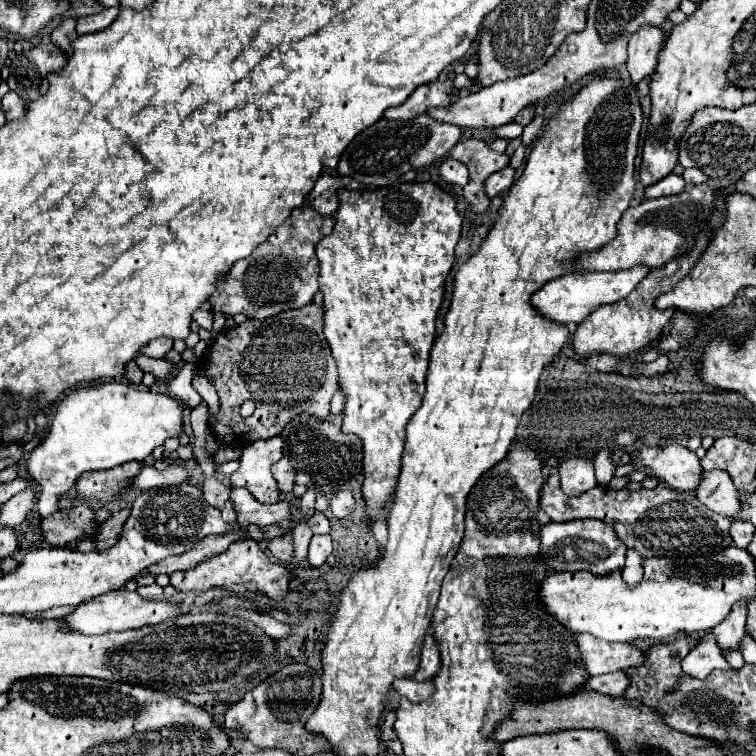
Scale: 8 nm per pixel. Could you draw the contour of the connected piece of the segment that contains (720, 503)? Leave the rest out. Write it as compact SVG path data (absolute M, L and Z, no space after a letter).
M703 470L695 496L709 510L739 520L739 494L725 470Z

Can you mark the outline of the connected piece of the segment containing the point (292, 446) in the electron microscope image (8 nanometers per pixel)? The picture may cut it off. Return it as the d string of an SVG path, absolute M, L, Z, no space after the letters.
M297 414L281 432L281 438L283 438L283 454L289 458L289 462L293 464L295 470L299 472L309 472L315 482L319 486L343 486L347 480L355 478L357 474L363 472L363 444L361 444L361 438L359 436L353 436L353 434L343 434L341 430L341 420L343 420L343 414L331 414L327 416L325 420L319 420L319 418L313 418L311 414Z

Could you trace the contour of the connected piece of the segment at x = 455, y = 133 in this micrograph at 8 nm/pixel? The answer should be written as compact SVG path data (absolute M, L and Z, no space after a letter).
M421 114L413 120L385 120L381 118L377 124L365 128L361 136L357 136L349 148L341 154L337 172L341 176L351 176L357 182L369 188L389 186L399 180L407 170L421 170L439 158L443 158L463 136L461 128L451 124L437 124L427 114Z

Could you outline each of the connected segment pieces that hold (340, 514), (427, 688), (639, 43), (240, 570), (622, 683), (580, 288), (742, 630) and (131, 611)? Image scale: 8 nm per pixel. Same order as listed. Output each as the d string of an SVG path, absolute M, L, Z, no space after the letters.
M337 492L331 496L331 514L335 518L347 518L355 510L355 498L351 492Z
M395 680L393 682L393 690L411 700L411 702L423 702L429 696L433 696L435 688L433 688L433 680L425 680L425 682L415 682L415 680Z
M641 26L629 40L629 58L627 70L633 82L641 82L645 76L651 76L657 68L657 58L667 40L667 34L661 26Z
M243 540L231 544L227 552L223 552L221 556L203 560L197 568L189 572L173 572L171 586L181 592L207 592L209 588L223 588L229 592L255 592L275 602L281 602L289 594L289 578L291 578L289 570L267 558L267 554L259 548L255 540Z
M611 672L611 674L601 674L601 676L589 676L583 682L583 688L607 694L611 698L621 698L627 684L629 684L629 680L627 680L625 672Z
M645 266L619 270L619 272L569 272L561 278L547 282L541 290L537 290L531 296L531 304L543 318L547 318L551 322L559 322L565 326L579 324L595 308L599 308L603 304L613 304L613 302L629 296L635 290L635 286L647 276L647 272L649 272L649 268L645 268Z
M739 600L737 604L733 604L729 616L721 624L717 624L717 628L713 628L713 634L717 636L717 642L723 650L729 650L729 648L737 650L741 636L747 634L745 616L747 616L747 606L743 600Z
M115 590L105 592L103 596L97 596L93 600L81 602L71 614L59 618L69 630L81 632L81 634L105 634L115 630L129 630L129 628L141 628L145 624L157 624L165 620L173 620L179 616L179 606L171 602L159 602L159 600L145 600L137 592L129 590Z

